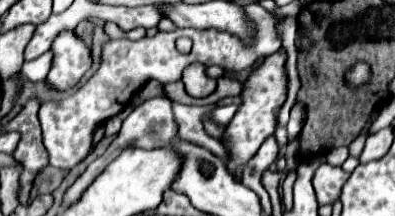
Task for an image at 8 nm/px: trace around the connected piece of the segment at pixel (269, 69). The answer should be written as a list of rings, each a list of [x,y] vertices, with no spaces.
[[[279,49],[277,53],[265,57],[247,77],[241,97],[243,103],[239,105],[235,117],[231,119],[227,131],[225,131],[225,145],[231,151],[231,161],[227,163],[227,169],[239,179],[239,173],[243,165],[257,153],[261,143],[275,133],[277,127],[277,113],[283,107],[287,99],[287,53],[285,49]]]

